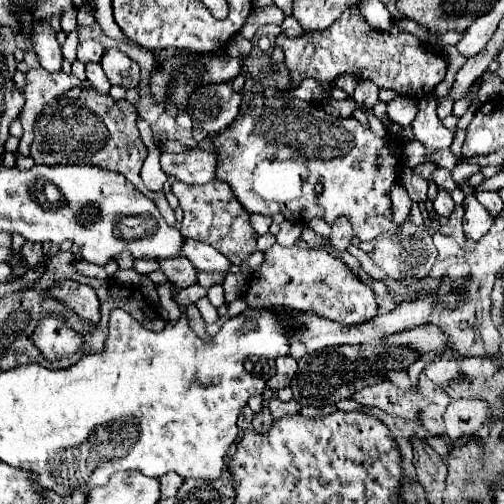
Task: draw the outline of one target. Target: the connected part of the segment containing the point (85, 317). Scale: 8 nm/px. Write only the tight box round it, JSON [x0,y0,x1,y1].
[48,281,100,325]

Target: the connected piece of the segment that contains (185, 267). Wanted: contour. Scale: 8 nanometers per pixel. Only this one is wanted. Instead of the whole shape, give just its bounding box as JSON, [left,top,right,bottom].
[160,255,198,291]

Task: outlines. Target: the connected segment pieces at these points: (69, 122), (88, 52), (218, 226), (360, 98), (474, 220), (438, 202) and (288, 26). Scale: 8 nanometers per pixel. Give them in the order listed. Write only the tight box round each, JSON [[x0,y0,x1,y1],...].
[[30,89,176,225],[78,41,104,63],[172,181,256,265],[354,81,378,107],[460,179,494,241],[434,189,454,215],[282,17,304,37]]

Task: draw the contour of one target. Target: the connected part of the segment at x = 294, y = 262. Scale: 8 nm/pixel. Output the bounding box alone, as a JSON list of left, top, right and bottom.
[244,245,376,325]

